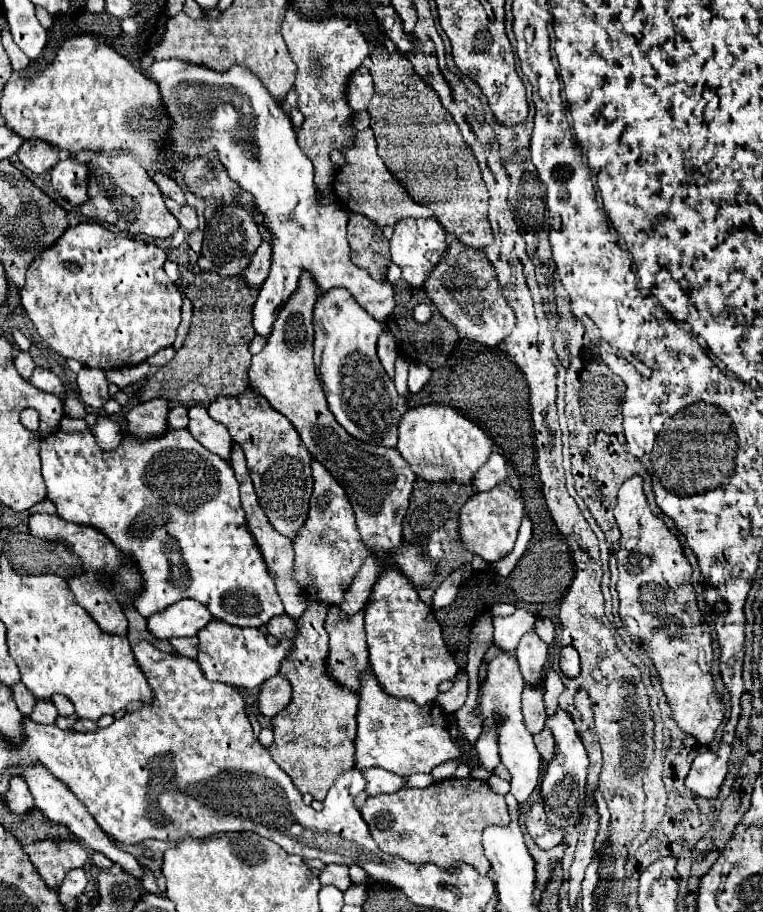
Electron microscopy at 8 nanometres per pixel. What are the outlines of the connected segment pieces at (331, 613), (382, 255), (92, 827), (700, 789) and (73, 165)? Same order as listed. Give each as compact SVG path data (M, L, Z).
M329 607L327 611L327 621L325 621L325 631L329 635L329 653L325 659L327 673L329 677L343 689L353 691L359 695L361 691L361 675L369 671L369 649L365 643L365 625L363 625L363 609L357 611L355 615L347 617L339 607Z
M351 213L347 241L351 245L351 261L357 267L365 269L377 281L387 275L391 263L389 241L373 221L365 219L361 213Z
M33 767L33 769L29 769L29 771L21 771L21 775L25 777L25 781L27 781L29 787L31 787L31 795L33 795L33 799L35 799L35 807L41 809L41 813L43 813L51 823L61 823L61 825L65 825L83 845L89 845L93 851L99 851L99 853L107 855L115 865L119 865L121 869L125 869L125 871L137 875L139 879L143 877L143 867L137 863L137 859L135 859L133 855L129 855L129 853L117 849L117 847L111 843L109 835L105 835L105 833L97 827L97 823L93 821L93 817L85 811L83 803L79 803L79 801L75 799L75 795L73 795L61 781L57 781L53 775L49 775L49 771L45 771L45 767Z
M697 755L691 763L691 771L685 779L685 785L701 797L713 799L719 795L719 787L723 785L729 771L729 759L721 759L717 755Z
M63 159L51 169L51 185L71 205L83 205L89 201L89 167L73 159Z

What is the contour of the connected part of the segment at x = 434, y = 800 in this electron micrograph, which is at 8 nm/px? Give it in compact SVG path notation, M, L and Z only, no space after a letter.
M445 779L427 789L405 789L391 795L369 797L361 807L371 835L379 849L391 857L401 857L411 865L433 863L443 871L455 871L461 863L487 875L491 865L483 855L481 835L489 825L507 825L511 821L505 799L491 791L487 781Z

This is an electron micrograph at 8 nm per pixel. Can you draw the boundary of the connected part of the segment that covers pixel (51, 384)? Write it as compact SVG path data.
M35 367L29 383L41 391L47 391L59 399L65 399L65 383L45 367Z

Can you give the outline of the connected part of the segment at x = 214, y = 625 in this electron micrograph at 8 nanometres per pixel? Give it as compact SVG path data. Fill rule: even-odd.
M219 619L207 623L197 633L197 637L199 637L197 661L205 671L205 677L211 681L221 681L231 687L245 687L245 689L255 689L263 681L275 677L281 669L281 663L287 659L287 655L293 649L293 639L285 639L279 641L277 645L269 645L261 629L233 627Z

